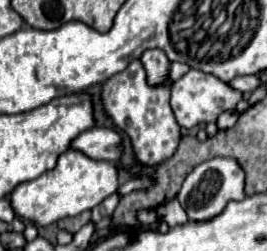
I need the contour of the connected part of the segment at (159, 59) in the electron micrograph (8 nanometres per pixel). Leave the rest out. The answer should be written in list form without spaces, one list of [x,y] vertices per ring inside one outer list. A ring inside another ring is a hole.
[[[153,49],[153,51],[145,51],[145,55],[141,55],[141,61],[145,65],[147,77],[151,85],[159,85],[159,83],[171,83],[169,75],[169,59],[161,49]]]

